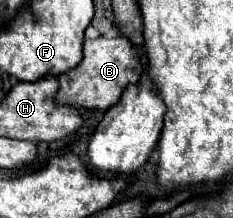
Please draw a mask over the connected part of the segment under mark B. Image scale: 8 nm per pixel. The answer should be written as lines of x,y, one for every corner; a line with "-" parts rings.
99,36
95,40
85,40
83,44
83,62
59,76
59,92
57,104
79,106
87,110
109,110
115,106
129,84
137,84
143,76
143,64
139,50
127,40
127,36
105,38

